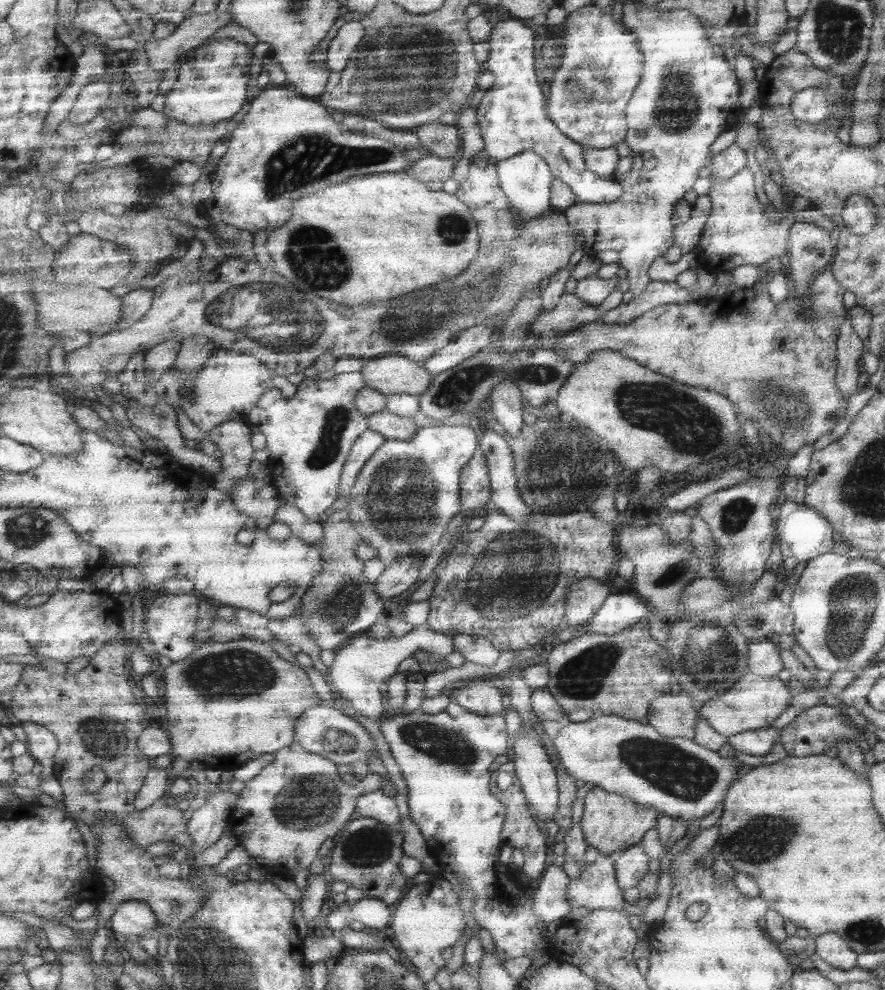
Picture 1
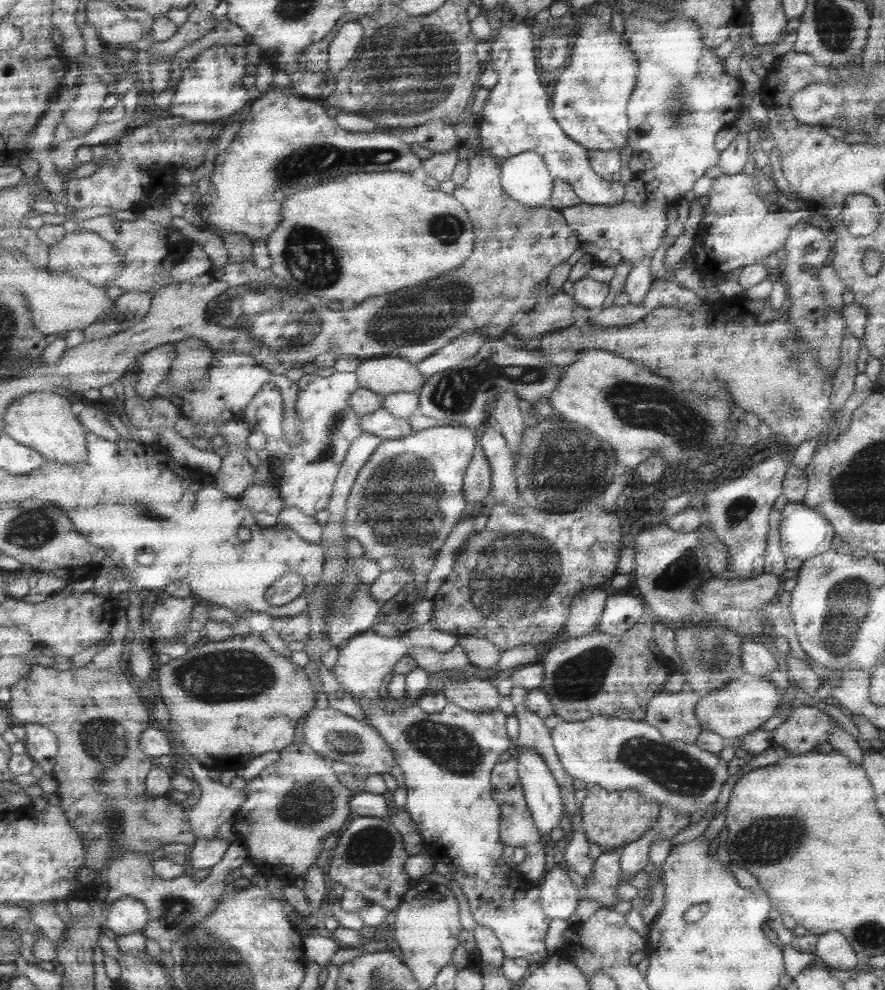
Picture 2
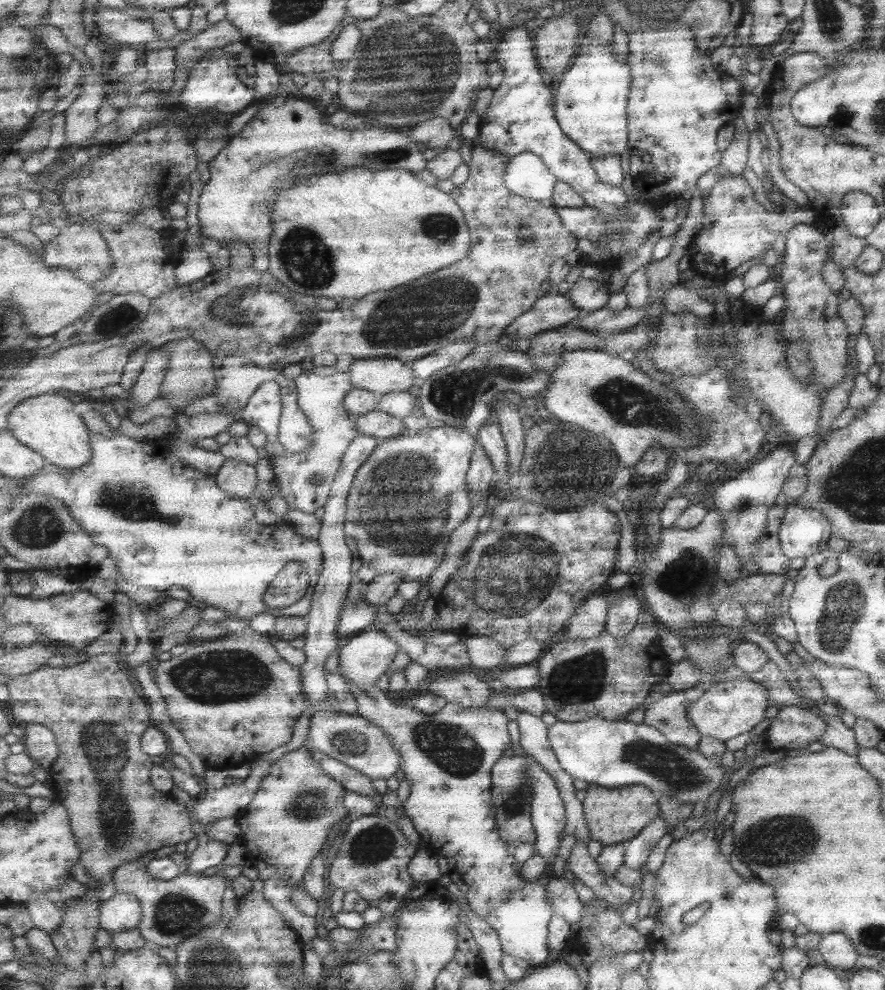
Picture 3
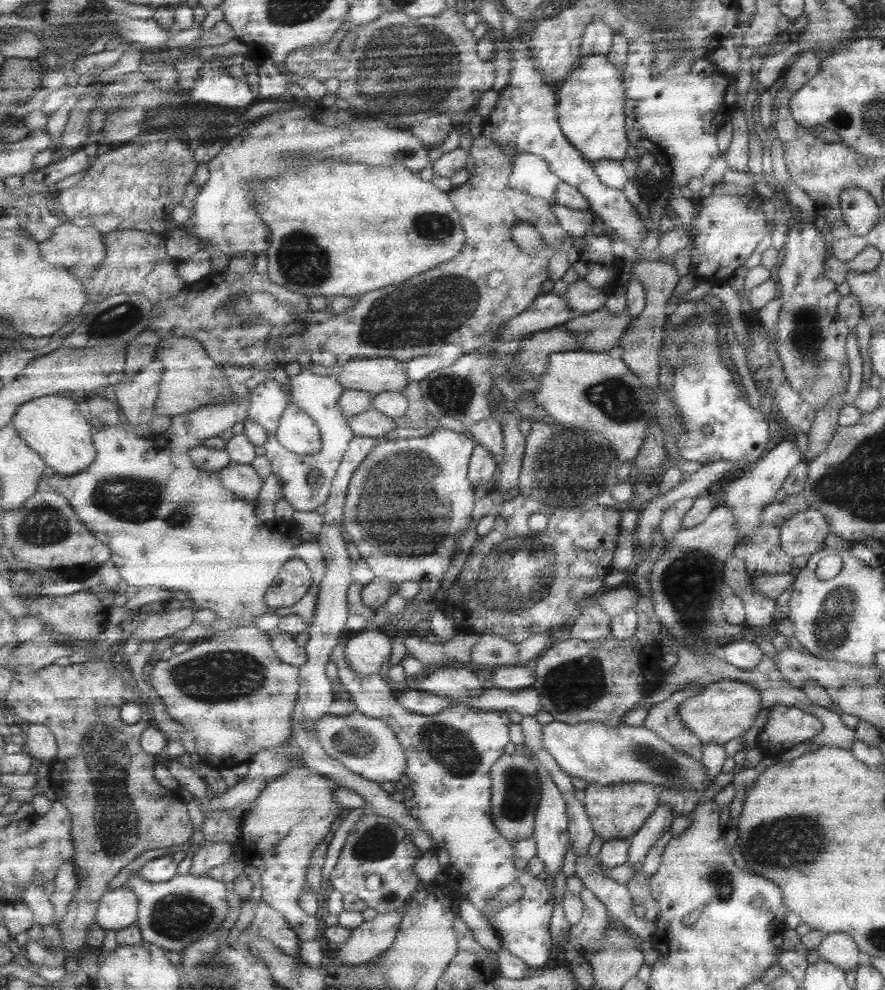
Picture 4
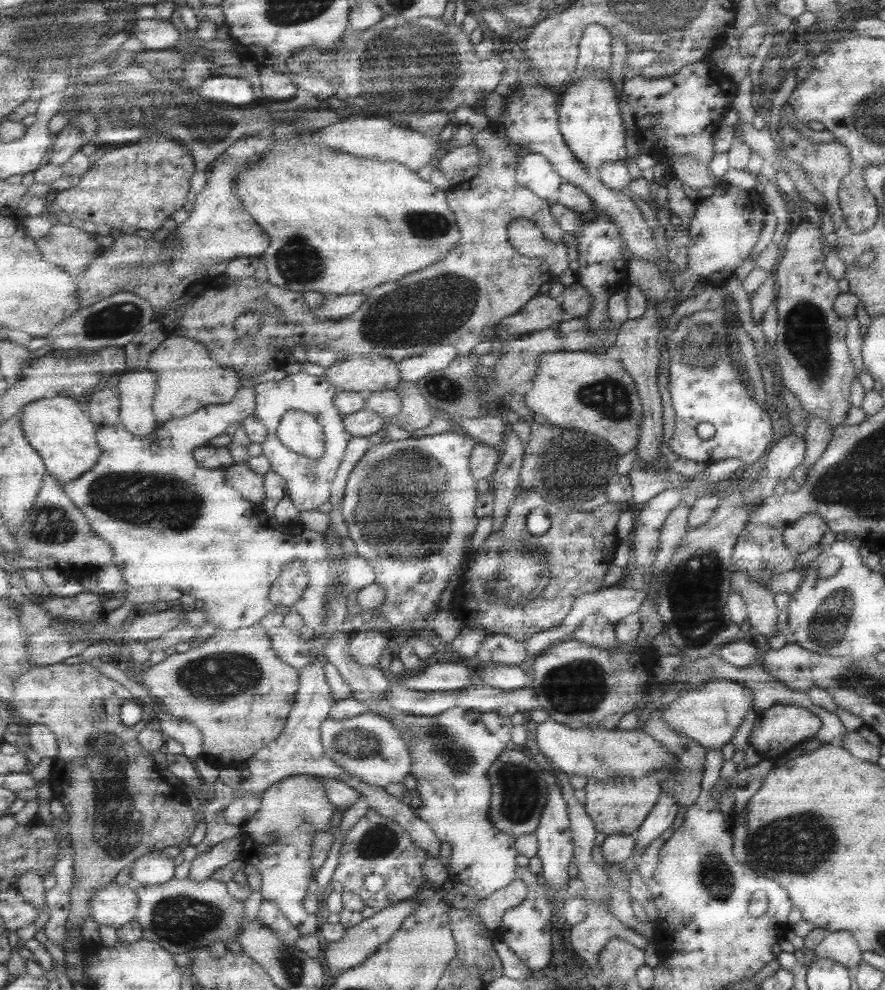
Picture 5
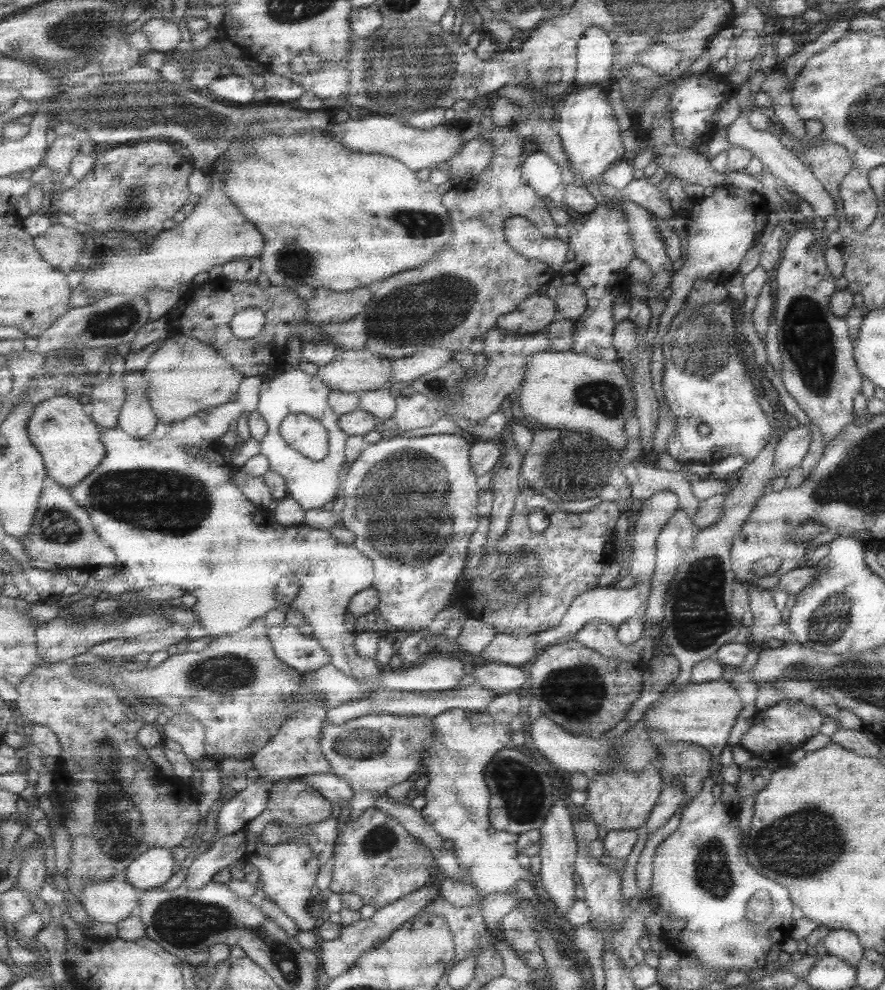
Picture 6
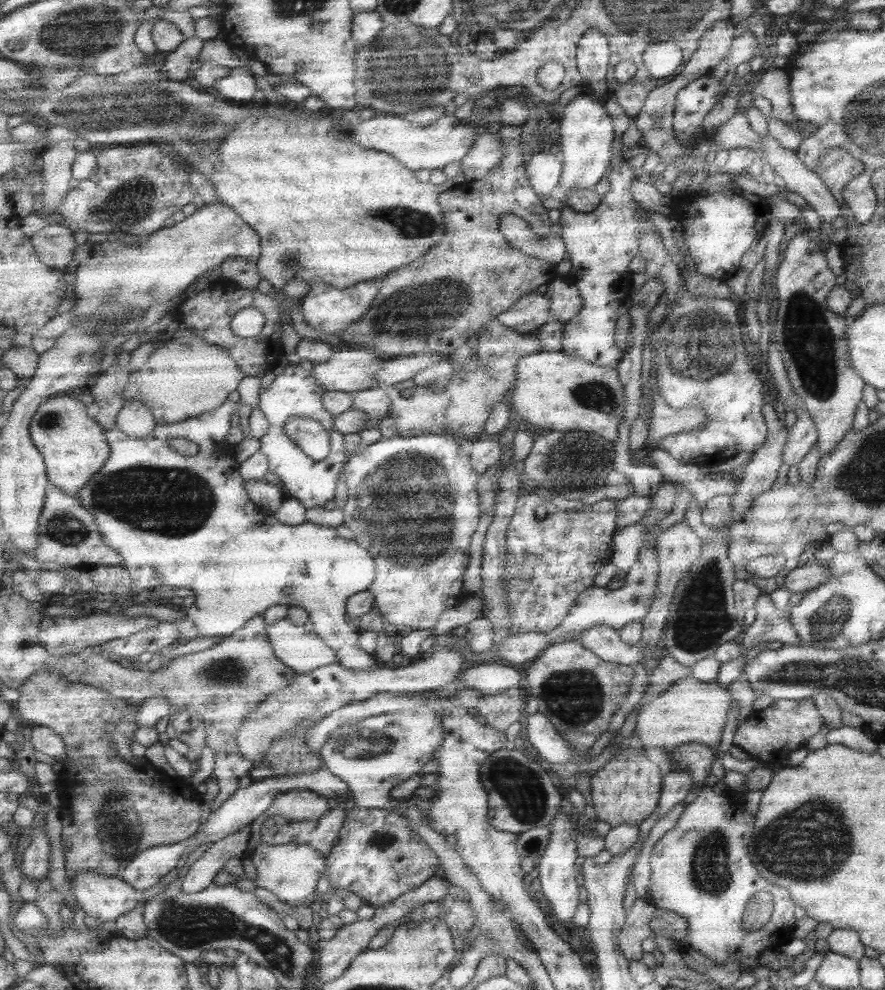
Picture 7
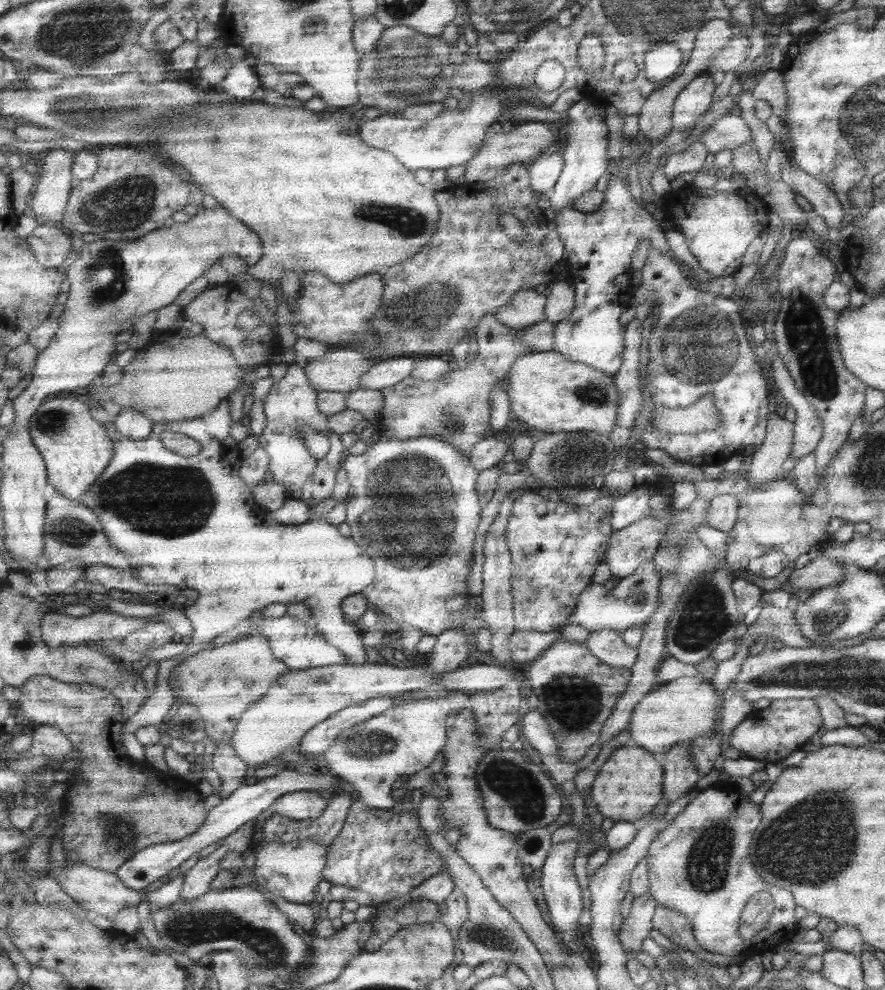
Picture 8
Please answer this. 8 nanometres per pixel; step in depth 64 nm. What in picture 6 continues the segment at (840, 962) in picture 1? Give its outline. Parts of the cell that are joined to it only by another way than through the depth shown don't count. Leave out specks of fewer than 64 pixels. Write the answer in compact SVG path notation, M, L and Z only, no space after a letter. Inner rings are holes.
M830 930L818 948L821 954L836 956L853 967L862 959L864 950L857 936L847 930Z

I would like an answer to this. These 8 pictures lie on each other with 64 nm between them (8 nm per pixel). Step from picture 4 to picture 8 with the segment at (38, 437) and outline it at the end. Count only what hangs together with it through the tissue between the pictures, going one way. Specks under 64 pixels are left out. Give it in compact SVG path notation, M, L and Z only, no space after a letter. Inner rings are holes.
M52 397L37 409L30 420L30 433L37 449L45 457L49 482L62 495L80 501L116 454L116 445L109 428L97 422L89 408L91 406L77 398Z

